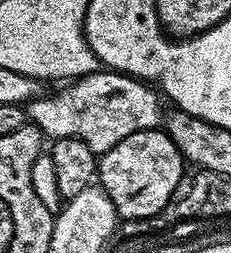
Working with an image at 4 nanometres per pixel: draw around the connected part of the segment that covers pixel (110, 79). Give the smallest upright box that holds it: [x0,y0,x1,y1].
[27,68,162,156]

